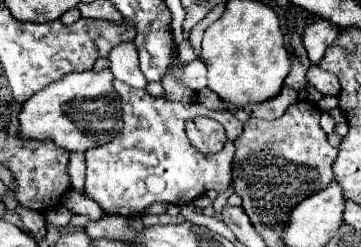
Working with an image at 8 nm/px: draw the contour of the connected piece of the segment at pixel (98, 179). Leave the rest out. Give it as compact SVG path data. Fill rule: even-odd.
M115 80L115 90L121 94L123 130L111 142L85 152L85 196L95 200L105 214L141 216L153 202L183 206L209 190L227 190L231 184L231 162L235 154L233 142L243 130L243 124L231 112L211 112L199 102L181 104L169 102L167 98L153 98L147 90L131 88L119 80ZM193 116L207 116L223 124L227 142L219 154L205 156L191 146L185 136L185 120ZM173 154L175 162L169 162ZM109 158L115 158L117 162L109 162Z

